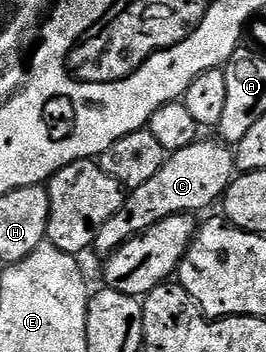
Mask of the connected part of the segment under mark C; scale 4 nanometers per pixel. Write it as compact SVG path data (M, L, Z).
M204 138L202 141L189 145L189 149L170 152L161 165L161 173L156 173L145 185L134 188L127 196L127 204L117 214L109 217L95 238L94 250L100 251L103 257L111 254L125 241L134 235L142 235L157 221L165 221L165 217L200 213L210 203L218 204L227 187L237 172L235 156L232 148L222 141Z

